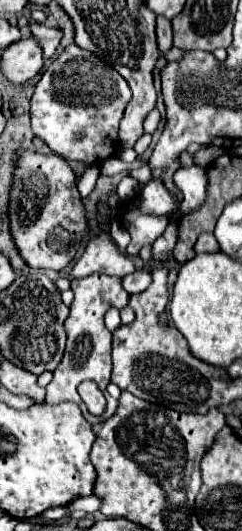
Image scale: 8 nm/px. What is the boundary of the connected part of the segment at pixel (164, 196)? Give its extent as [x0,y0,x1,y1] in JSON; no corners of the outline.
[140,181,174,215]

